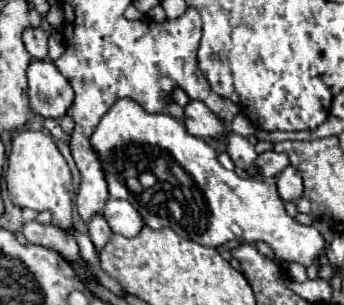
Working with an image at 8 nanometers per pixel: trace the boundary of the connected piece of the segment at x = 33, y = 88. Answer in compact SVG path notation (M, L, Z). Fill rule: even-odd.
M32 60L28 70L30 110L42 118L62 118L72 106L72 86L50 60Z

